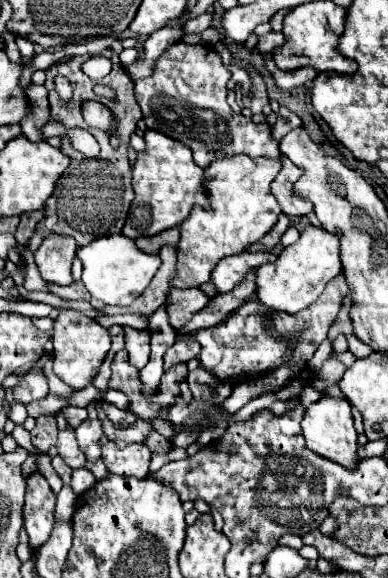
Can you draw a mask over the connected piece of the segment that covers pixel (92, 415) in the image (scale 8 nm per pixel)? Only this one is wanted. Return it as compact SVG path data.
M91 402L91 404L87 406L87 412L89 412L87 420L85 420L79 428L75 428L75 436L77 436L77 442L79 442L81 450L83 450L85 446L89 446L89 444L97 444L97 442L101 440L101 436L103 436L101 420L99 420L95 402Z

